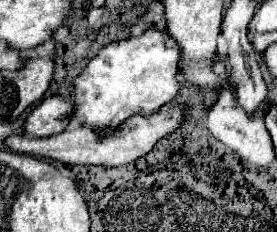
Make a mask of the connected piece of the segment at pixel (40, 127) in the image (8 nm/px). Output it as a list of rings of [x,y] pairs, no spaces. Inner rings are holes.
[[[45,97],[35,109],[27,115],[23,131],[31,137],[49,137],[61,133],[73,115],[73,105],[61,97]]]

